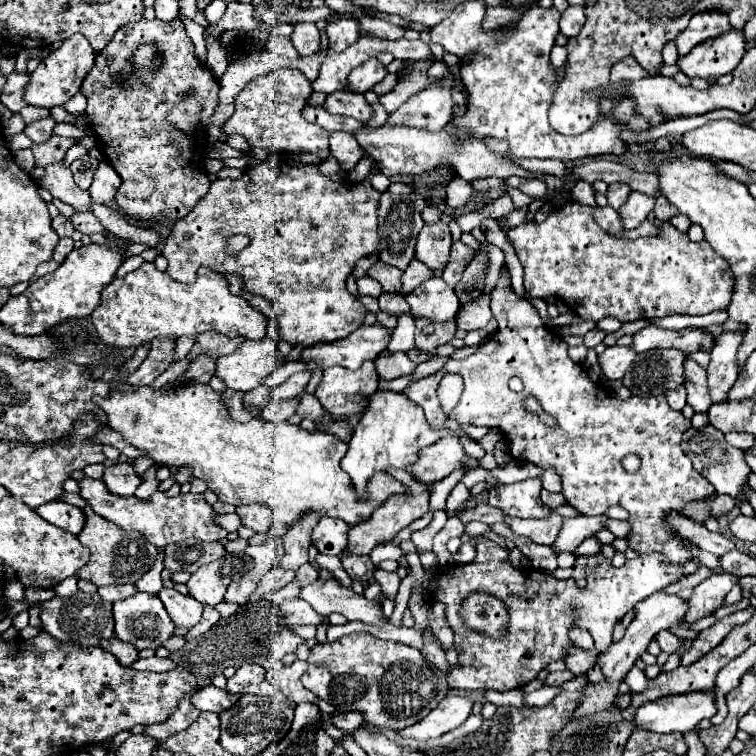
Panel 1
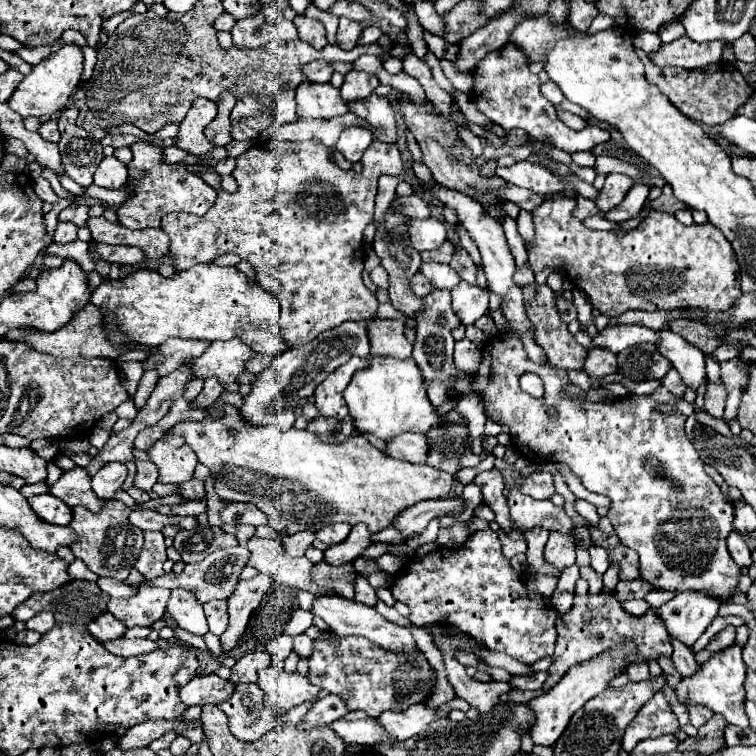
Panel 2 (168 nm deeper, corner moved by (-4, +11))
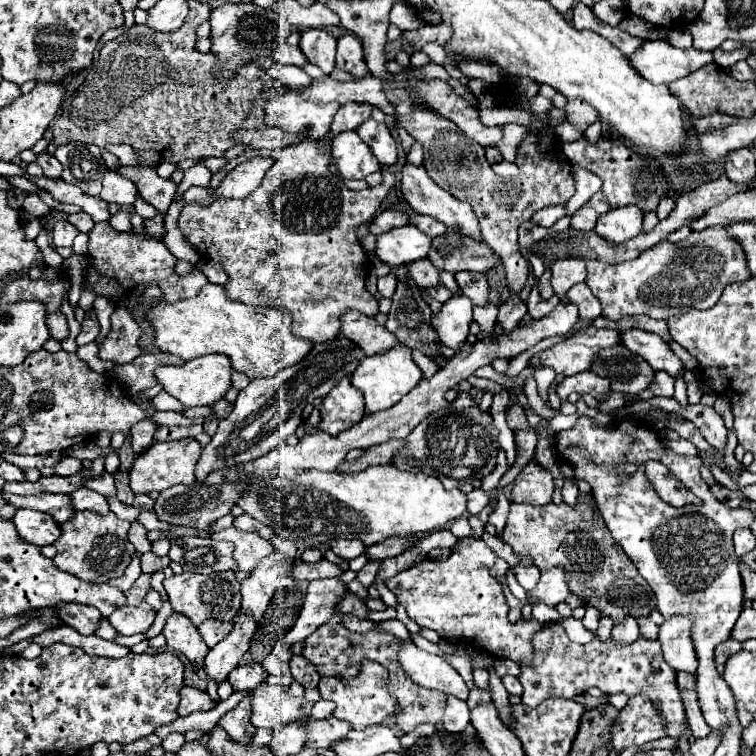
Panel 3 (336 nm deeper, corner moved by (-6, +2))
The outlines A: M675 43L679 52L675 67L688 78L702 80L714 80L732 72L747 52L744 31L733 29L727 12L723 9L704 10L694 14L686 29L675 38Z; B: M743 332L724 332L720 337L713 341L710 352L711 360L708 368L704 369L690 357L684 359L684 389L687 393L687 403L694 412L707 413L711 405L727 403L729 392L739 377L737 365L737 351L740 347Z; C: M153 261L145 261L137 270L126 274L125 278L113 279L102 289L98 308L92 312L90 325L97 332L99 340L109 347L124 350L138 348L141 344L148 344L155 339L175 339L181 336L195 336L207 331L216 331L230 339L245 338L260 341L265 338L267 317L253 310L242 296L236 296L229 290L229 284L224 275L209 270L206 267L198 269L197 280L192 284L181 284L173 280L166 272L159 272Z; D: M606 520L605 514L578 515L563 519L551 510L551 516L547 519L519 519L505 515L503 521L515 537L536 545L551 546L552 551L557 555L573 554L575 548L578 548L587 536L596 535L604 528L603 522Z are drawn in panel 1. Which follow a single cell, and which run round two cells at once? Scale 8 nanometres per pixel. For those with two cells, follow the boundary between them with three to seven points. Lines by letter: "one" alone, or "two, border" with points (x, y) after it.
A: two, border (732, 30), (707, 39), (694, 46), (686, 54), (679, 55)
B: two, border (706, 369), (708, 398), (712, 404)
C: one
D: two, border (563, 519), (555, 540), (551, 545)

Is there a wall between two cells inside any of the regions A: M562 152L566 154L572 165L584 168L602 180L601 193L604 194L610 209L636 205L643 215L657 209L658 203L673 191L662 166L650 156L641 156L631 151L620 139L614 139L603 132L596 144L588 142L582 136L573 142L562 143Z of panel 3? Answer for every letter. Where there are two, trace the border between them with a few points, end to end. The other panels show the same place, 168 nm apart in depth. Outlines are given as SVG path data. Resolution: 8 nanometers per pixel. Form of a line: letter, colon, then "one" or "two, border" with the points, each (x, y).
A: one

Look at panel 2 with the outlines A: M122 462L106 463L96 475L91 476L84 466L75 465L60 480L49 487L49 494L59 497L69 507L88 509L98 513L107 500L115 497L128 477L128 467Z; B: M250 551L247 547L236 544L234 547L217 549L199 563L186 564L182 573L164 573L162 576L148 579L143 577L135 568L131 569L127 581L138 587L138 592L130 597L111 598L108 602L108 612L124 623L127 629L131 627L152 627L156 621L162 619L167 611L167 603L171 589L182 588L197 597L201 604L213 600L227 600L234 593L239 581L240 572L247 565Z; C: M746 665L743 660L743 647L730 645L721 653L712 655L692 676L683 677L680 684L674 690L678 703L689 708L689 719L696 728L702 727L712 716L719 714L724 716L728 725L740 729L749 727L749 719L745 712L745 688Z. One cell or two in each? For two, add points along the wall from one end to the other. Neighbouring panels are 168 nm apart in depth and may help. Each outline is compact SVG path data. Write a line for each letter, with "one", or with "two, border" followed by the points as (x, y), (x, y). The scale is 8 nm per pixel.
A: two, border (92, 476), (91, 489), (102, 499), (106, 500)
B: two, border (138, 587), (146, 584), (170, 590)
C: two, border (688, 707), (702, 705), (714, 714)

